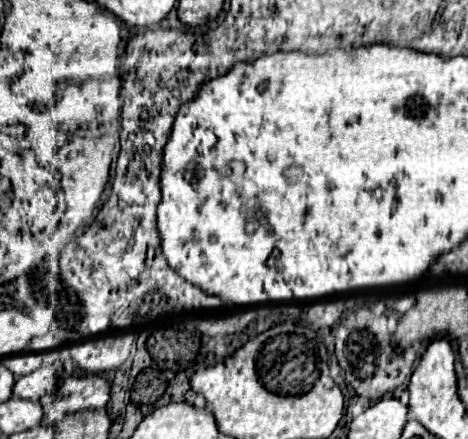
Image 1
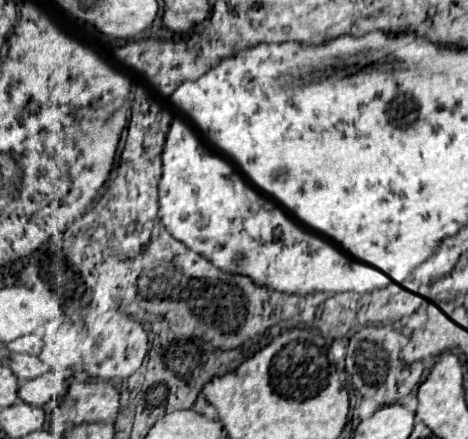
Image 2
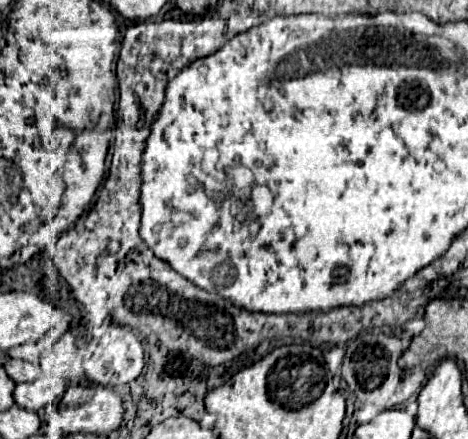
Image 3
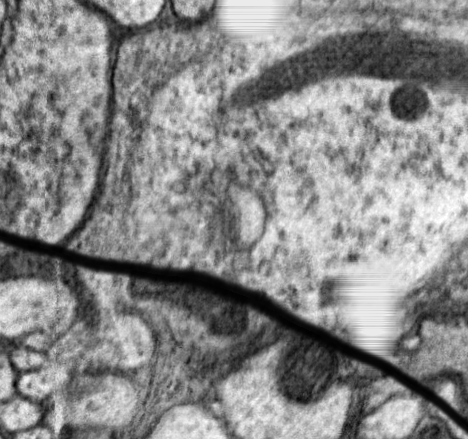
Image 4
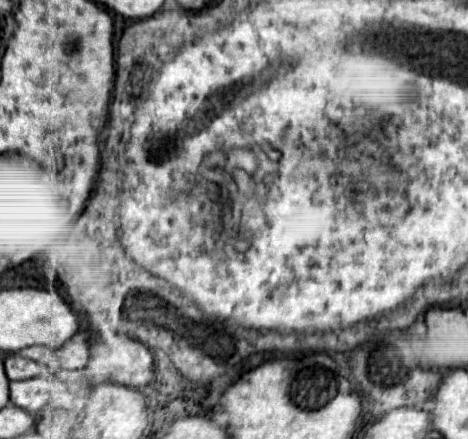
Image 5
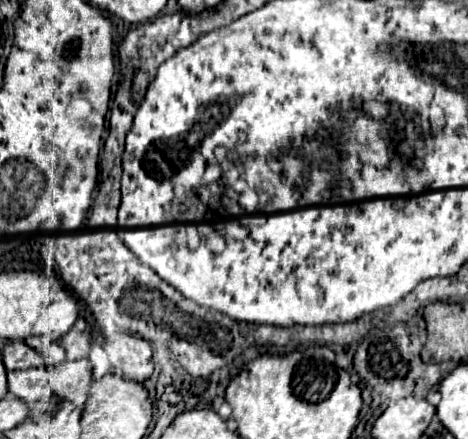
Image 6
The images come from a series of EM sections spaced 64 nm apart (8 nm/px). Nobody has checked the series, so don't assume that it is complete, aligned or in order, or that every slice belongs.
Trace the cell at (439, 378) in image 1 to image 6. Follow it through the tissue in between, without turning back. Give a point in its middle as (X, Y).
(463, 410)

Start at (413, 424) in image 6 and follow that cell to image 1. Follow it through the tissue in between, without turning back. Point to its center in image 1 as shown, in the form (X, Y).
(372, 435)

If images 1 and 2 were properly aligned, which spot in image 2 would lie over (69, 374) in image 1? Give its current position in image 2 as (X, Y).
(75, 380)

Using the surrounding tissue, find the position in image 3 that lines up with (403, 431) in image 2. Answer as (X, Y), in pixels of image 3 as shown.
(399, 435)

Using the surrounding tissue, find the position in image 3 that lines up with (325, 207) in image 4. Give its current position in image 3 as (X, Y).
(330, 194)

